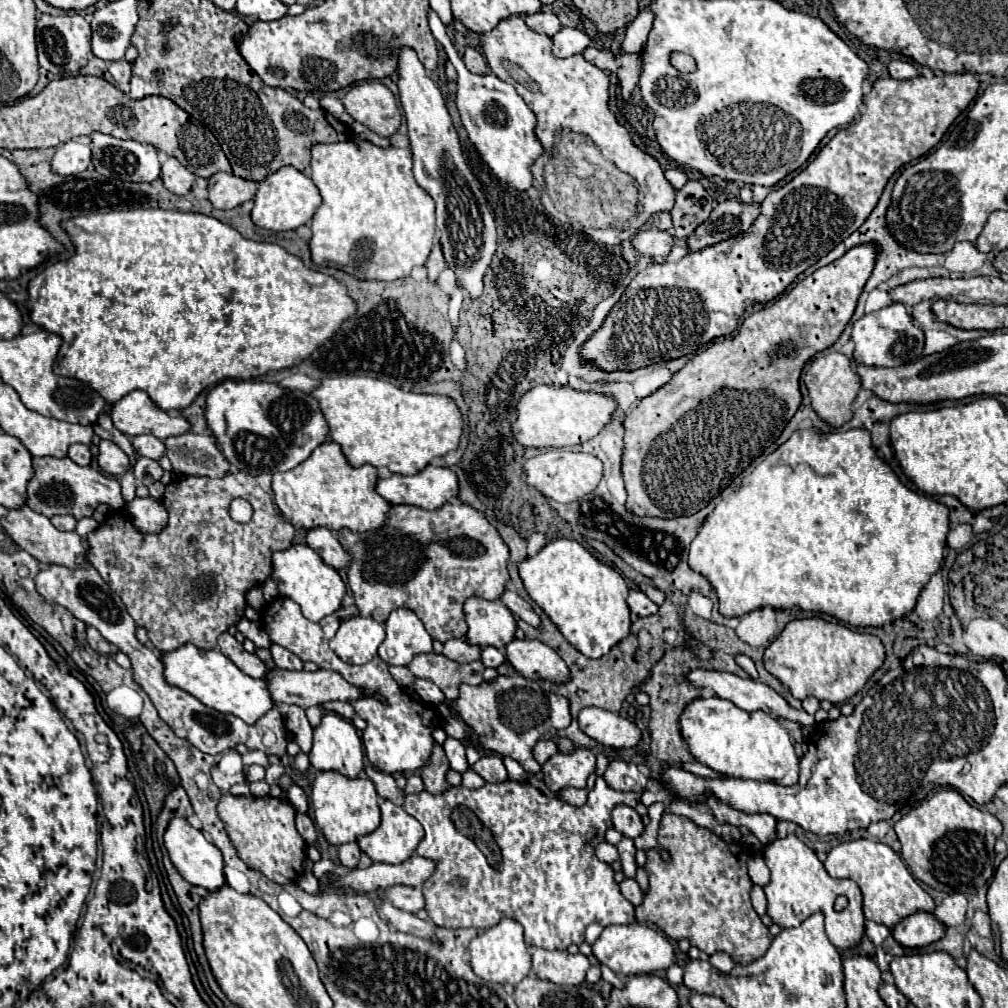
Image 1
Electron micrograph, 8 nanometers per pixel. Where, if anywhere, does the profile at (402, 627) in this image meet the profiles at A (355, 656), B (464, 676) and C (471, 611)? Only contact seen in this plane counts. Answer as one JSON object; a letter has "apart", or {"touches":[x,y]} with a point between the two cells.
{"A":{"touches":[384,638]},"B":{"touches":[417,654]},"C":"apart"}

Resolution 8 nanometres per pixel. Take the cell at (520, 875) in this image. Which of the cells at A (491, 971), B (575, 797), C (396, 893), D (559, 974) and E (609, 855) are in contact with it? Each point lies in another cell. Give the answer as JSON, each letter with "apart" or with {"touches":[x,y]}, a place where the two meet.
{"A":{"touches":[515,921]},"B":{"touches":[571,803]},"C":{"touches":[423,896]},"D":{"touches":[548,949]},"E":{"touches":[600,859]}}

